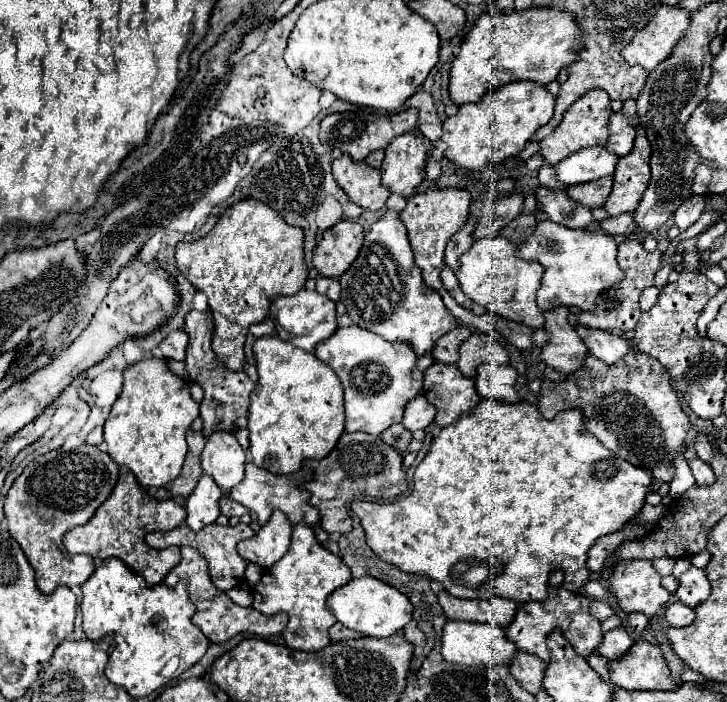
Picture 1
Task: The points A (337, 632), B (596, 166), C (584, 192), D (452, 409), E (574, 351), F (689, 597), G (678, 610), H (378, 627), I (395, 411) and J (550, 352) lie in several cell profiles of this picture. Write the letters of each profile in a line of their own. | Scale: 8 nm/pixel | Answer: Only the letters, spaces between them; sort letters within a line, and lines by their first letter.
A
B
C
D
E J
F
G
H
I

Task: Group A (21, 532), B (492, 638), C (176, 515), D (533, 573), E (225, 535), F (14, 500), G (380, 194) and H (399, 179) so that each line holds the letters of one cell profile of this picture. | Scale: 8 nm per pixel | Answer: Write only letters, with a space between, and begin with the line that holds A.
A F
B
C
D
E
G
H

